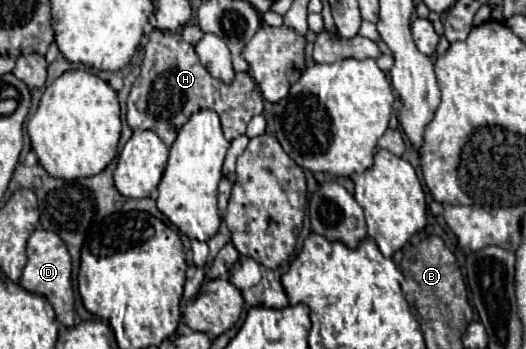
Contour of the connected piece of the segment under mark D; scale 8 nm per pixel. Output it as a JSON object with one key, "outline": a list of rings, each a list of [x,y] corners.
{"outline":[[[37,229],[31,233],[31,237],[27,241],[27,257],[29,259],[27,259],[27,265],[23,269],[19,283],[31,293],[45,295],[49,299],[49,303],[53,305],[59,323],[65,327],[73,327],[75,299],[73,299],[73,285],[71,285],[71,255],[69,255],[63,239],[57,233]]]}

